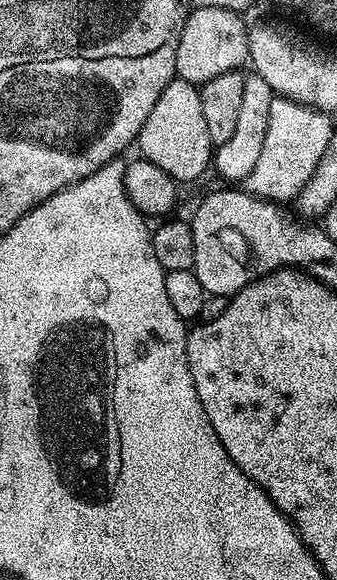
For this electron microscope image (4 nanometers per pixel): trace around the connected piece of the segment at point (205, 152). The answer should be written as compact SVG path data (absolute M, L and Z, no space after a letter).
M175 78L168 86L164 86L164 94L160 94L156 106L152 106L152 114L148 114L148 119L140 130L136 148L142 151L139 152L141 159L152 162L152 166L160 166L164 174L179 182L200 179L205 174L206 168L208 172L212 164L212 145L208 138L208 126L204 123L204 110L200 107L199 85Z

